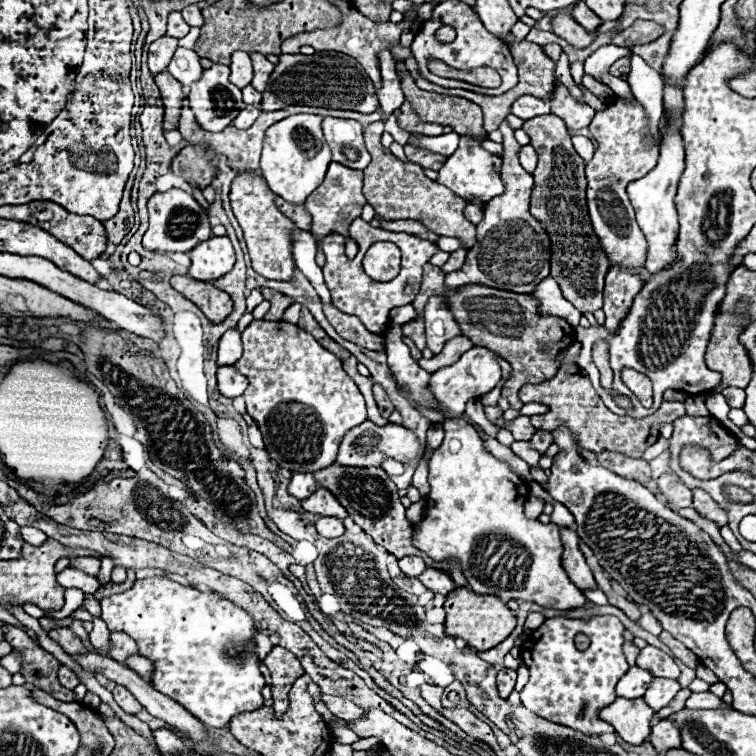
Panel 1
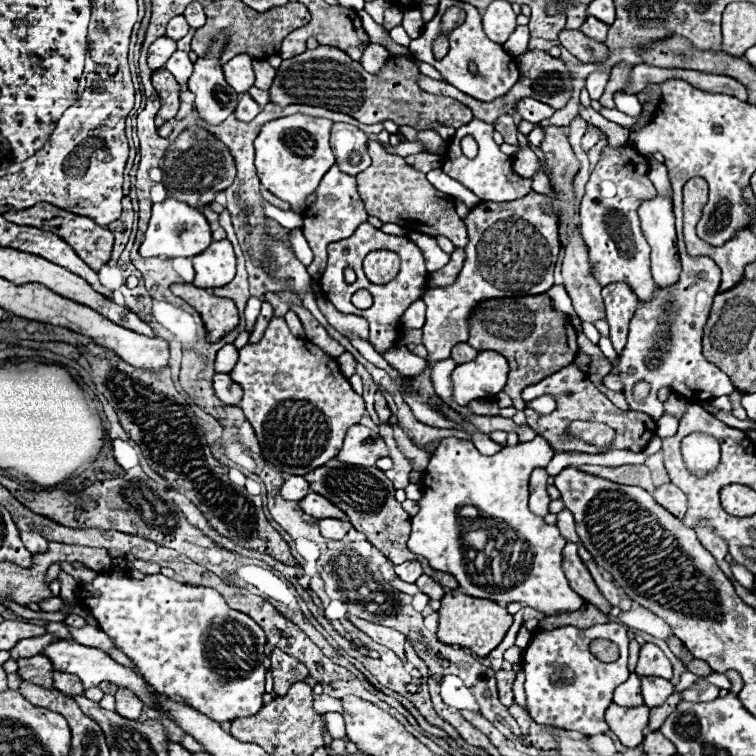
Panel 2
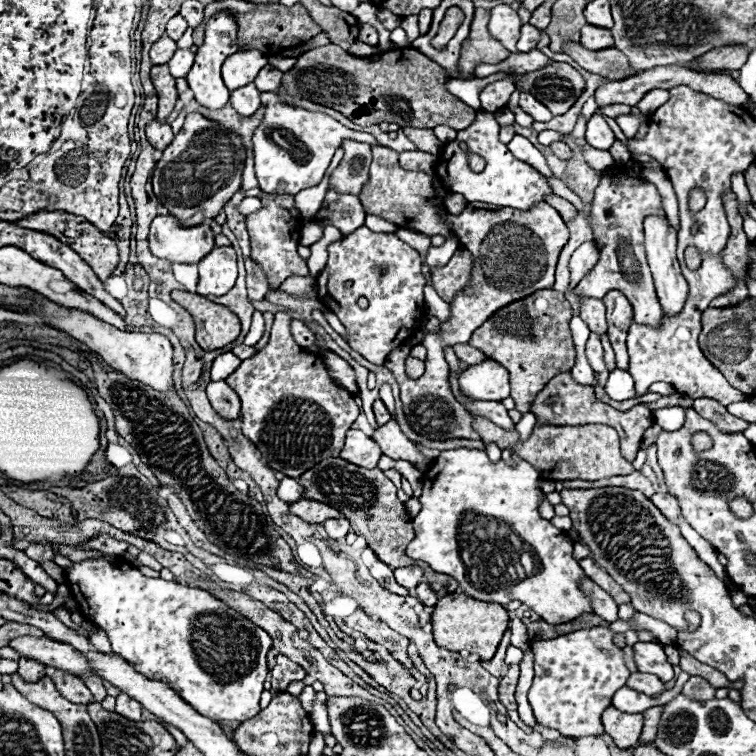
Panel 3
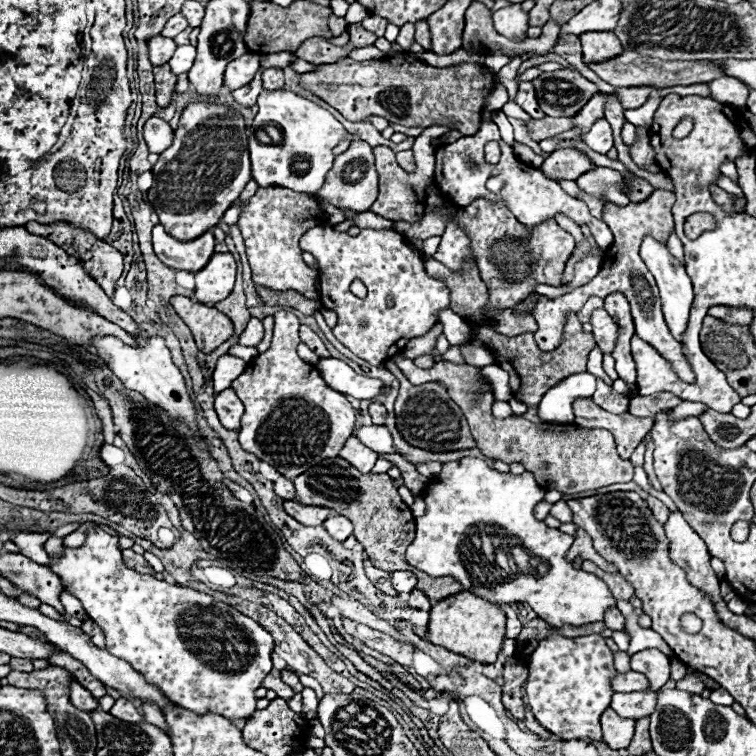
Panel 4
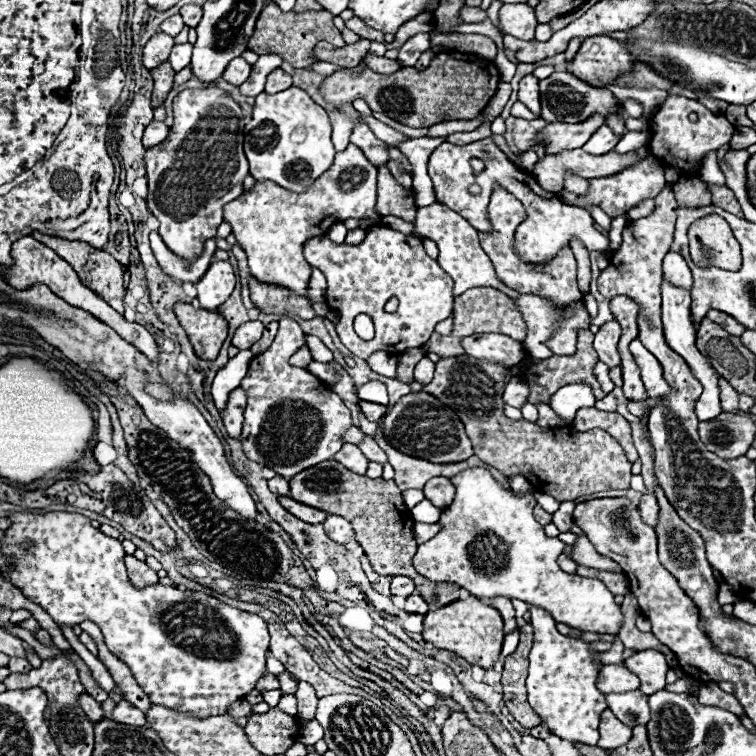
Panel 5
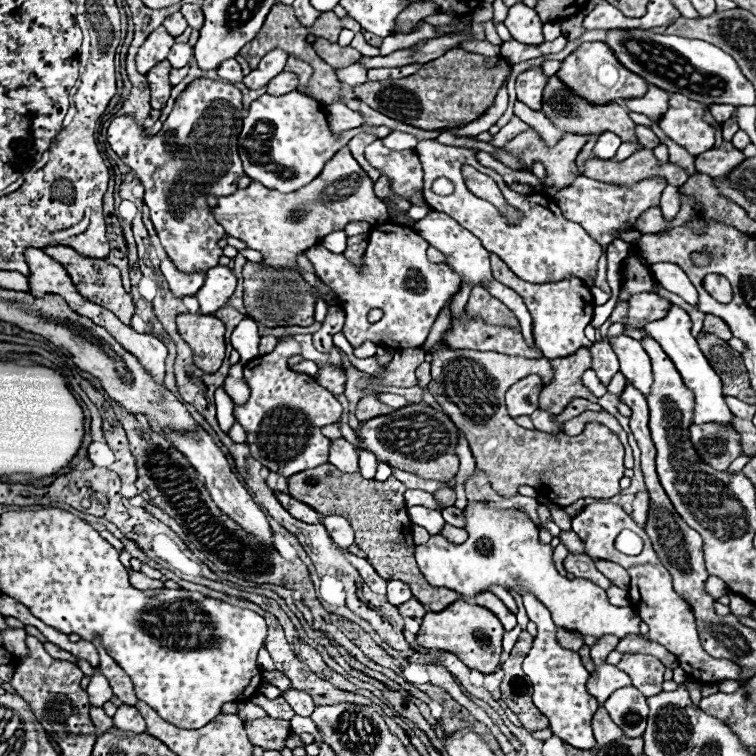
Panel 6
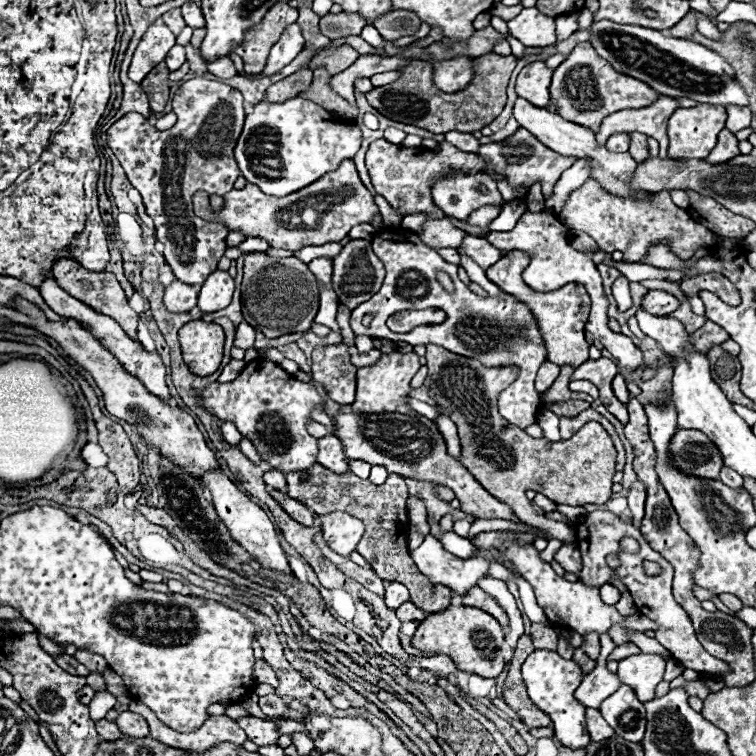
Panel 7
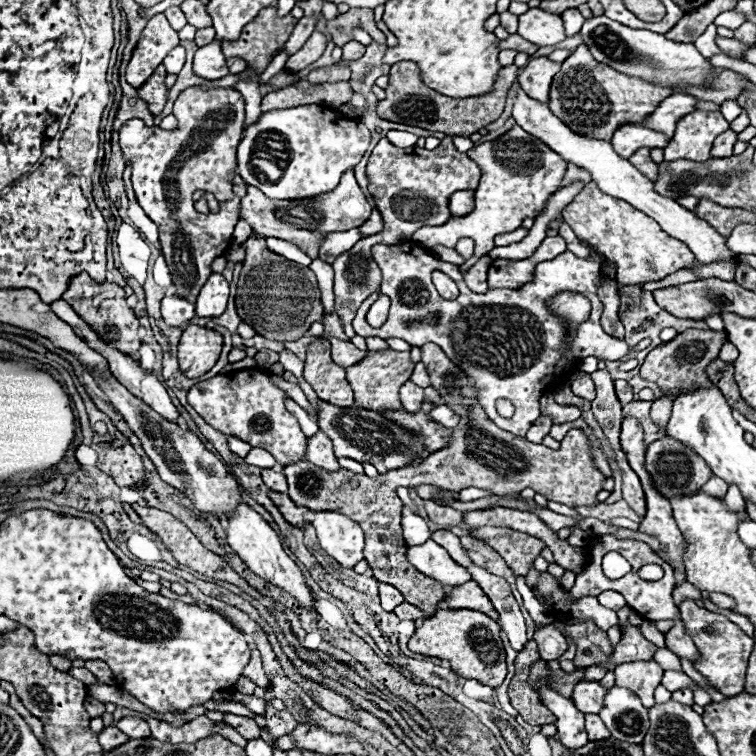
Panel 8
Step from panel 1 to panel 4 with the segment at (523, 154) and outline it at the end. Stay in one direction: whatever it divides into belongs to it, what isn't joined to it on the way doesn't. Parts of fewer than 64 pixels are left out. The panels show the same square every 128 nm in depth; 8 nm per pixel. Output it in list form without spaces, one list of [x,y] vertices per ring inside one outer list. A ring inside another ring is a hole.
[[[556,214],[556,216],[558,216],[558,218],[556,218],[556,222],[558,222],[562,228],[566,228],[566,230],[576,238],[576,240],[580,240],[580,238],[584,236],[584,234],[582,234],[582,230],[580,230],[580,226],[578,226],[572,218],[566,218],[564,214]]]

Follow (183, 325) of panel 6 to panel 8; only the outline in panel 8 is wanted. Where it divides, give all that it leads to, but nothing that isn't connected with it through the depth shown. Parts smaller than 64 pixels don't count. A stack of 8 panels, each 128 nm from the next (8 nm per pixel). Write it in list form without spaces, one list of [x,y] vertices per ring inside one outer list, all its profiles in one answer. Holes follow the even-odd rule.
[[[188,324],[188,328],[182,332],[180,344],[178,344],[180,370],[188,378],[202,376],[218,362],[220,350],[222,350],[220,332]]]

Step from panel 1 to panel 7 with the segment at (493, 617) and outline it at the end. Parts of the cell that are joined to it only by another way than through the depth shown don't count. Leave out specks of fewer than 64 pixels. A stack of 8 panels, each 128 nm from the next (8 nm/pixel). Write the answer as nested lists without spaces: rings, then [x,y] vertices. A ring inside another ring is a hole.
[[[448,606],[444,612],[428,614],[416,634],[412,636],[412,646],[424,652],[434,654],[448,654],[454,664],[470,674],[478,674],[482,678],[496,678],[504,670],[504,656],[502,656],[504,632],[502,626],[490,618],[484,610],[472,606]]]

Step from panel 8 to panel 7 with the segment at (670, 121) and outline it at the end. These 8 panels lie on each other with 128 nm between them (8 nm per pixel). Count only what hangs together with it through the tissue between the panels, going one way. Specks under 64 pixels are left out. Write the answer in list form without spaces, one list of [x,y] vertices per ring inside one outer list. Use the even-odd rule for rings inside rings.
[[[660,96],[656,102],[652,102],[646,108],[638,110],[620,110],[604,118],[600,124],[600,130],[596,132],[598,146],[604,146],[606,138],[616,132],[642,132],[660,142],[660,158],[668,158],[668,134],[666,134],[666,122],[668,116],[678,108],[680,104],[670,96]]]

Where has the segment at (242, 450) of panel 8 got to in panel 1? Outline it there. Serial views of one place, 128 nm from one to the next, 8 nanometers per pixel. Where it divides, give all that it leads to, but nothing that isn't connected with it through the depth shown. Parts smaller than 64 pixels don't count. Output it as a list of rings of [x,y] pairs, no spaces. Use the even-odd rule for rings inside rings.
[[[234,328],[234,330],[228,330],[228,332],[220,338],[218,366],[236,364],[240,356],[242,356],[242,338],[240,338],[240,330]]]

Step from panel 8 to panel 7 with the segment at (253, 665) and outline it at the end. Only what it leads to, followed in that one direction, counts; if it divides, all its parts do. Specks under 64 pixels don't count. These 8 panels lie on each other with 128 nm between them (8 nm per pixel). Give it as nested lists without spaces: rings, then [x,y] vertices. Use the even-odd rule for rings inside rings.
[[[256,660],[256,666],[254,666],[254,678],[262,684],[270,684],[270,686],[278,686],[278,678],[276,678],[276,672],[264,662],[264,660]]]

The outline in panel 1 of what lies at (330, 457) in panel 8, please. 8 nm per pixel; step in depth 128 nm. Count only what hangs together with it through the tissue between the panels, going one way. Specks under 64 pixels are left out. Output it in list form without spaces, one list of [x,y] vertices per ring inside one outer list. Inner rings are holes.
[[[366,420],[364,424],[352,428],[346,432],[342,444],[340,444],[340,452],[336,462],[340,466],[356,466],[356,468],[370,468],[370,466],[380,466],[384,458],[394,458],[402,464],[410,462],[410,460],[420,460],[422,458],[422,448],[420,442],[416,438],[416,434],[400,424],[392,424],[388,422],[386,426],[376,426],[374,422]]]

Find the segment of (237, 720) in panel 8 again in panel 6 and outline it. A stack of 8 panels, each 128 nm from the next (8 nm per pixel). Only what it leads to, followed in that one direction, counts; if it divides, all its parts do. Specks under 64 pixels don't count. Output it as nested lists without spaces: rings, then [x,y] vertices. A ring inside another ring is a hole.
[[[258,718],[246,722],[248,738],[254,746],[260,746],[264,750],[282,750],[286,748],[286,738],[292,734],[288,720],[278,718]]]

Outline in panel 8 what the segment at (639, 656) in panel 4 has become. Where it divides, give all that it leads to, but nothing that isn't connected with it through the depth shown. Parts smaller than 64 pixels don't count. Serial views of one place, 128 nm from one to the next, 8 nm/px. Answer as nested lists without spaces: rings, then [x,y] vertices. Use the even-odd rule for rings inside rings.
[[[654,660],[626,662],[614,668],[616,686],[634,690],[646,708],[654,706],[654,688],[662,682],[664,670]]]

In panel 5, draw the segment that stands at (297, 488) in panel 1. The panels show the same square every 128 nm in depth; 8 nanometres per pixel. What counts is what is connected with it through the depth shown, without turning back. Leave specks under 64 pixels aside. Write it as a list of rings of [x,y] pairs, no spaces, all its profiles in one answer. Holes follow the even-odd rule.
[[[274,476],[268,484],[270,484],[270,490],[272,490],[276,496],[288,496],[288,492],[290,492],[290,486],[288,486],[288,480],[286,480],[286,478]]]

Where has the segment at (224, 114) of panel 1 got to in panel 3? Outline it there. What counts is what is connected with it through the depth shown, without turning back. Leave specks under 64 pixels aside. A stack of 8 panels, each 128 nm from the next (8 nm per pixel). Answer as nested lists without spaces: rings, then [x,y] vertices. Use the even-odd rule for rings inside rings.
[[[220,12],[220,14],[216,14],[214,18],[208,20],[204,44],[198,48],[194,66],[192,66],[190,74],[186,76],[188,86],[192,88],[194,98],[196,98],[198,104],[202,104],[202,106],[206,106],[206,108],[210,108],[210,110],[220,110],[220,108],[224,108],[224,106],[230,102],[230,92],[226,90],[226,86],[224,86],[224,82],[222,82],[220,66],[222,66],[222,62],[224,62],[230,54],[234,54],[234,52],[238,52],[234,16],[232,16],[232,14],[226,14],[226,12]]]

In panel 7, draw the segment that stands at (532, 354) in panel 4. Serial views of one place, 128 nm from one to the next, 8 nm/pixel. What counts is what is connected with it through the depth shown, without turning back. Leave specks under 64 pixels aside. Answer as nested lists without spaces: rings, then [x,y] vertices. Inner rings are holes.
[[[564,364],[564,366],[560,368],[560,376],[556,378],[556,382],[554,382],[546,392],[540,394],[542,404],[554,404],[554,402],[564,402],[564,400],[586,400],[586,402],[590,402],[590,404],[594,402],[588,394],[572,392],[572,390],[568,388],[574,370],[576,370],[576,368],[570,366],[570,364]]]

